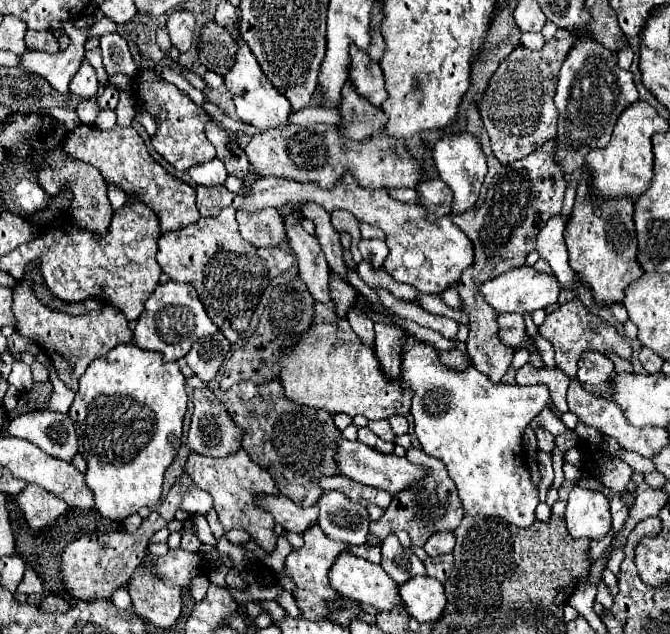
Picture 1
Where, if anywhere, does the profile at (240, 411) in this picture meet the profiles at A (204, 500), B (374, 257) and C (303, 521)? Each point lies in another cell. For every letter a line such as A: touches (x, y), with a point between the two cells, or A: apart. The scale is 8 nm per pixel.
A: apart
B: apart
C: touches (295, 502)

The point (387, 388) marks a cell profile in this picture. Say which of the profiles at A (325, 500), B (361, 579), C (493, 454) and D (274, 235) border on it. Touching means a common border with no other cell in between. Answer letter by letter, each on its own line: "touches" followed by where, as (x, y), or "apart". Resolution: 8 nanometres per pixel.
A: apart
B: apart
C: touches (412, 392)
D: apart

